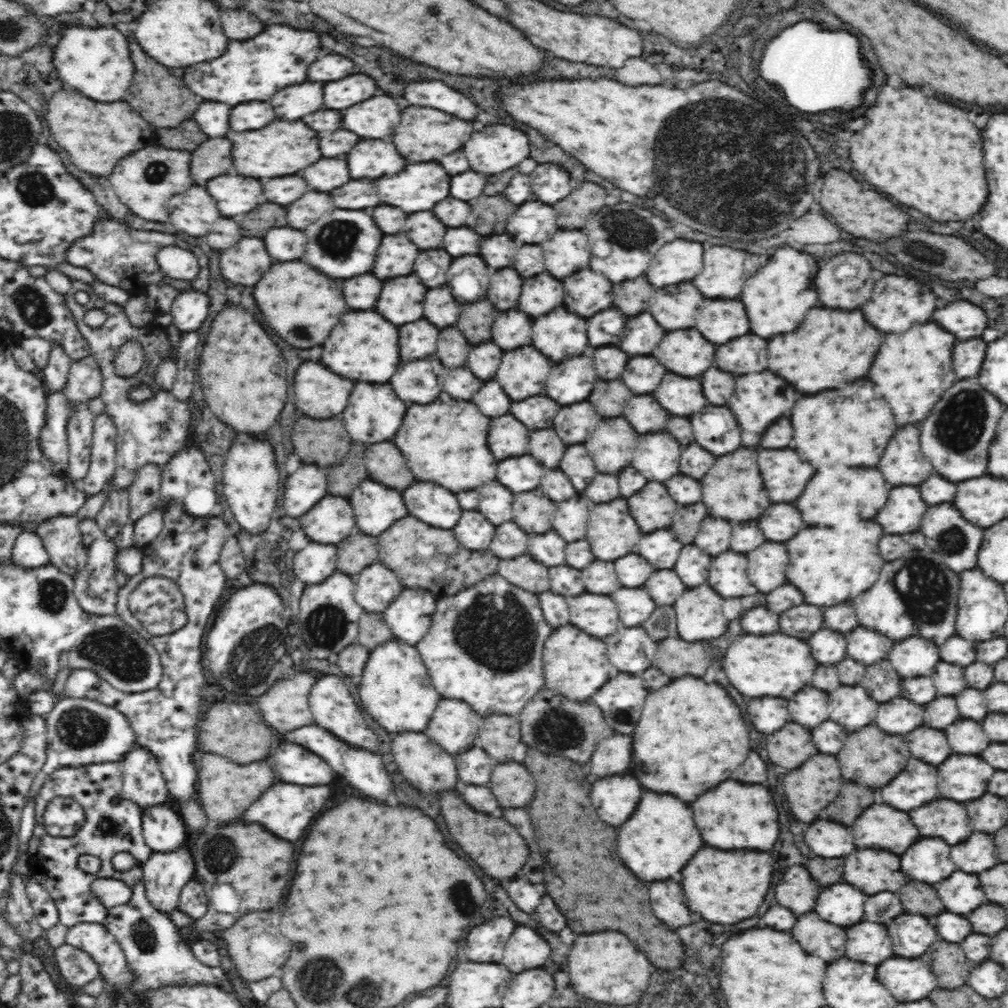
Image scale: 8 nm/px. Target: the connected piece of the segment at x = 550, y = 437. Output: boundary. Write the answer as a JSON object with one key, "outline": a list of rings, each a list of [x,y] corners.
{"outline":[[[538,430],[530,436],[528,454],[540,460],[546,468],[556,468],[566,452],[566,444],[558,438],[554,430]]]}

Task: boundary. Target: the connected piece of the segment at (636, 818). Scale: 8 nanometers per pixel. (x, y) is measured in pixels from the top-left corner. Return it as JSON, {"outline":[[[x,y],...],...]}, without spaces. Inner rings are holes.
{"outline":[[[646,792],[634,816],[620,826],[618,856],[642,880],[666,880],[680,872],[688,860],[704,846],[700,832],[694,826],[692,810],[674,796]]]}

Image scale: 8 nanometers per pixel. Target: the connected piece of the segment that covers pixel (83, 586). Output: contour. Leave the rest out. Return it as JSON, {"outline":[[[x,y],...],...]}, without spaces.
{"outline":[[[84,519],[79,522],[80,532],[82,533],[82,543],[88,552],[88,565],[84,573],[73,576],[75,580],[74,595],[86,613],[90,615],[109,615],[117,614],[117,596],[120,590],[116,583],[116,563],[115,558],[118,554],[118,547],[113,539],[108,538],[99,528],[95,519]]]}

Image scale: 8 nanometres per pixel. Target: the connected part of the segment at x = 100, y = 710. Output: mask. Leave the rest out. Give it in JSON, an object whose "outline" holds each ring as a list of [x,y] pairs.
{"outline":[[[64,697],[63,699],[56,702],[52,711],[45,714],[46,762],[31,784],[19,824],[19,855],[13,868],[20,875],[29,874],[28,840],[32,838],[34,826],[36,826],[36,817],[31,801],[33,802],[36,794],[40,792],[45,779],[62,767],[82,767],[87,764],[121,761],[126,756],[126,752],[130,752],[130,749],[138,745],[128,717],[116,708],[87,698]]]}

